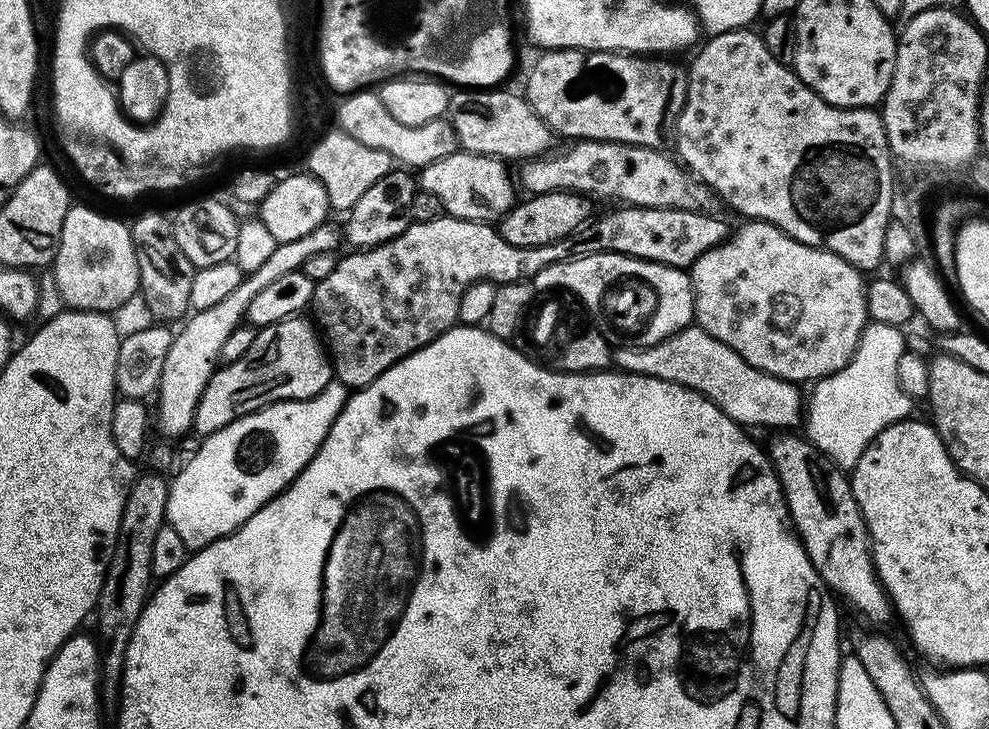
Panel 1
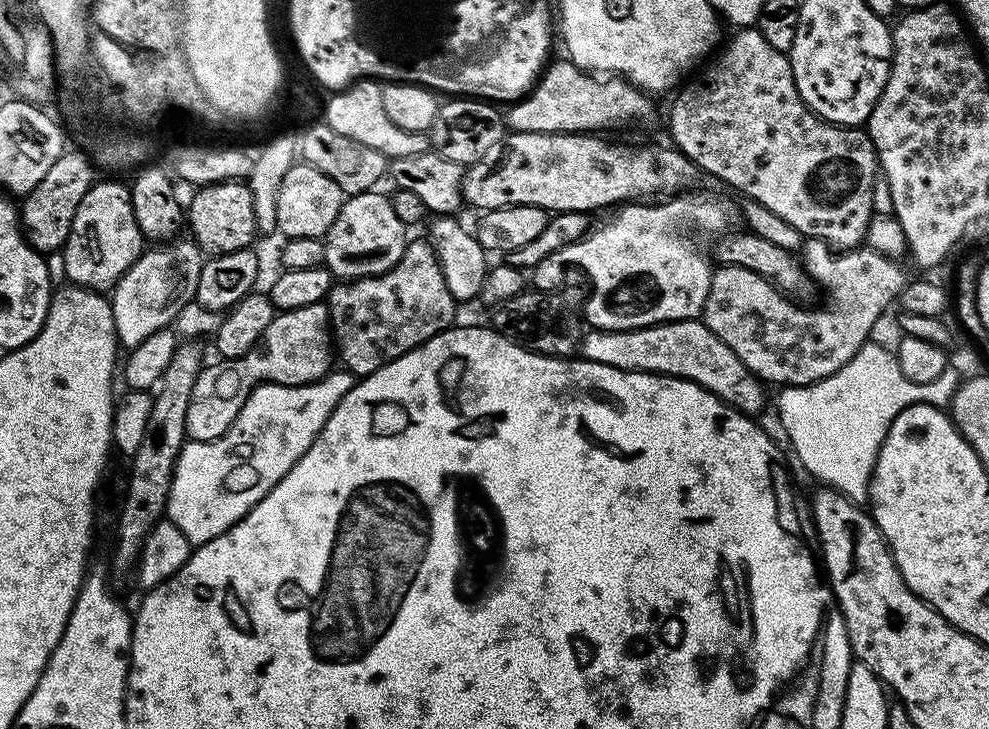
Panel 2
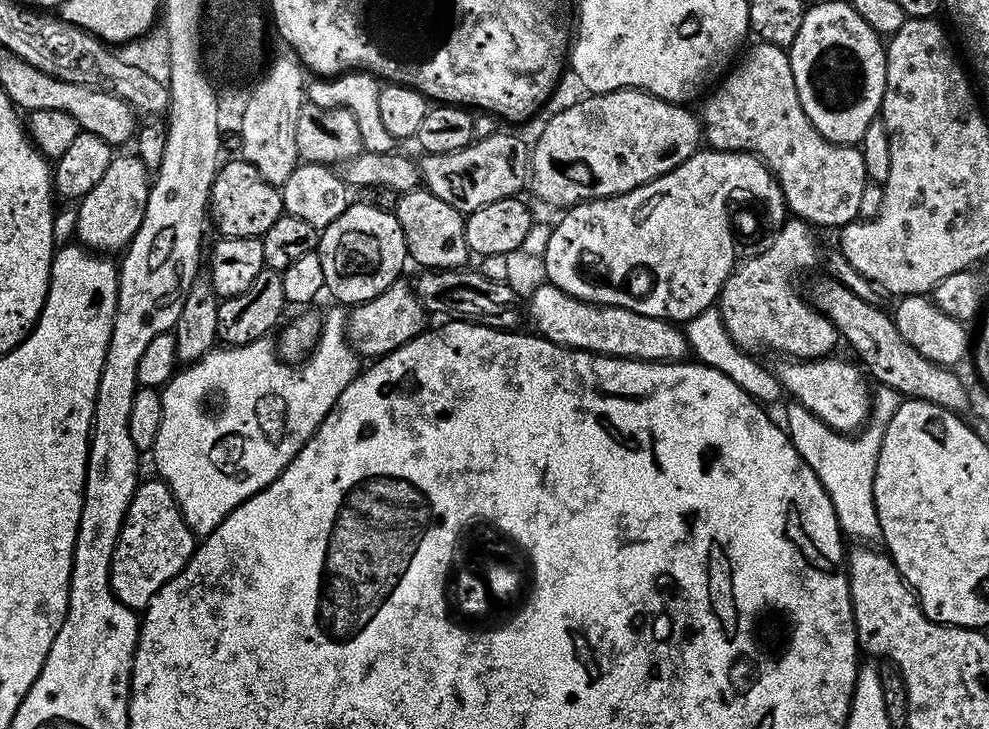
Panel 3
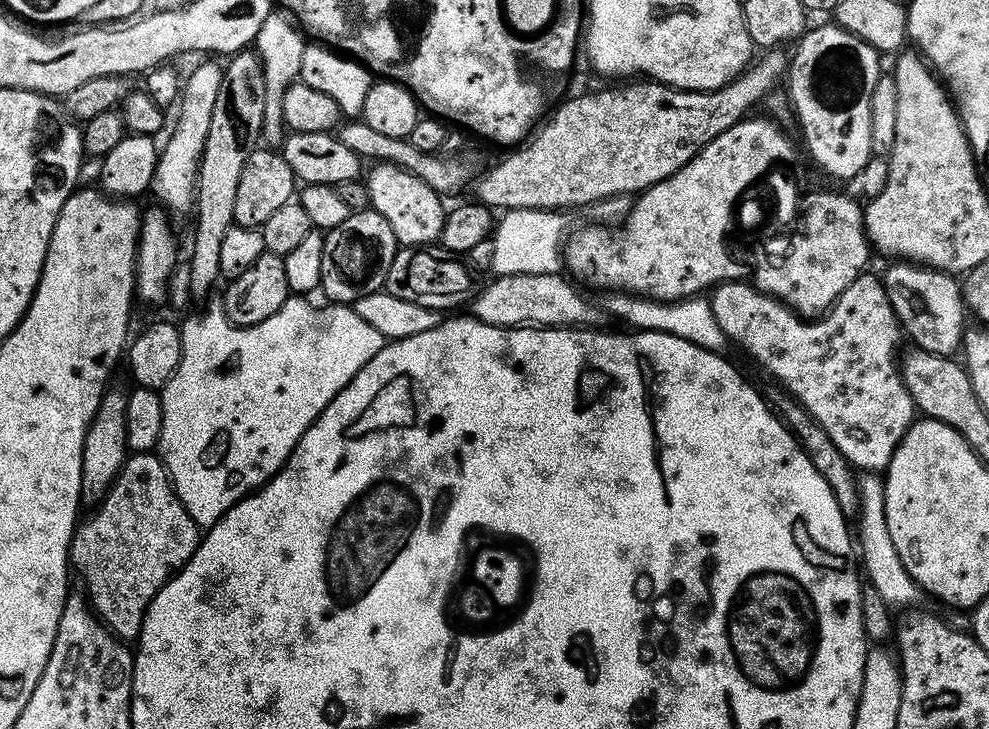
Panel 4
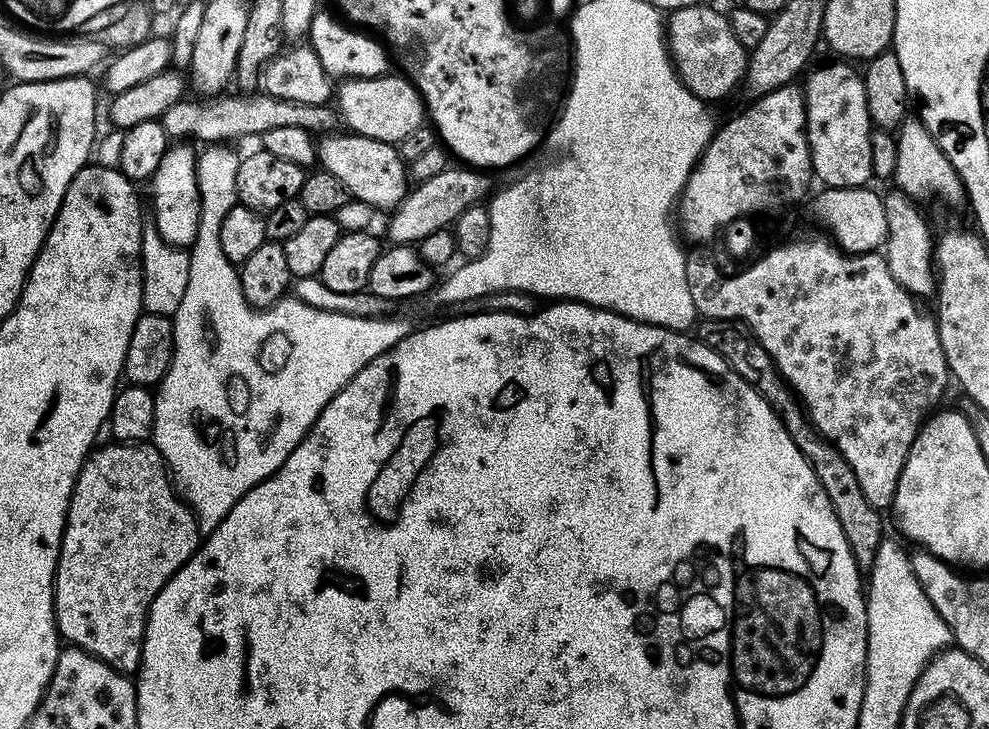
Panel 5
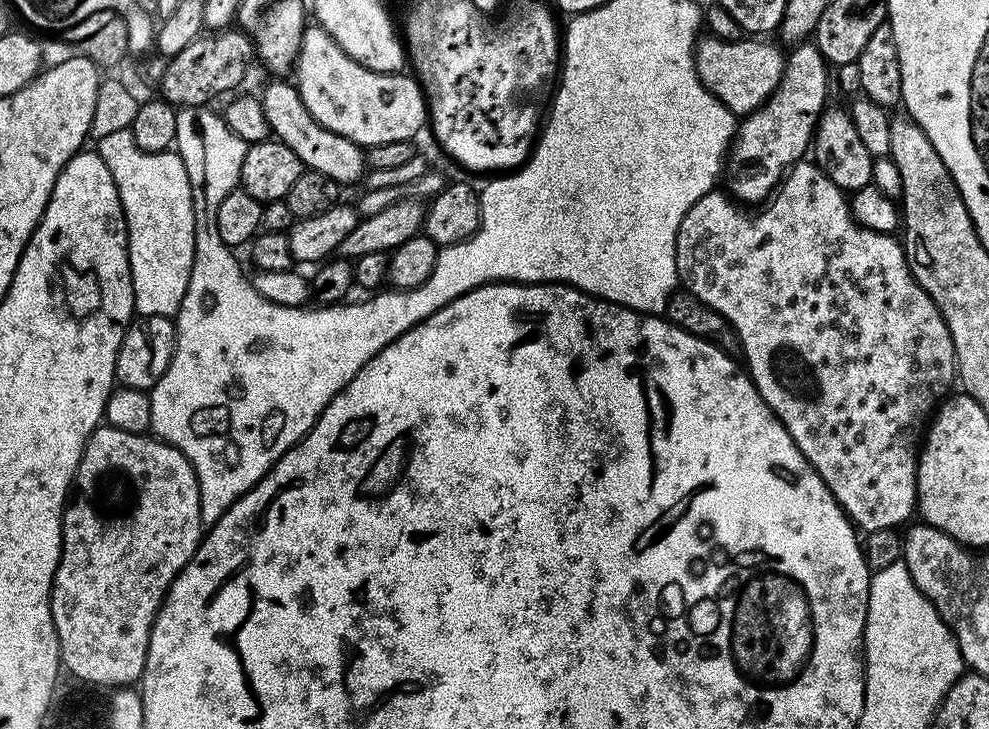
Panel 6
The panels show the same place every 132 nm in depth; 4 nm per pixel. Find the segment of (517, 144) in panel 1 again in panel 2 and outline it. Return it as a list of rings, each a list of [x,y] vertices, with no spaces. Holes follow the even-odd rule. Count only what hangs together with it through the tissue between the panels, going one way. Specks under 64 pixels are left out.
[[[448,98],[437,107],[434,122],[428,128],[431,151],[461,166],[483,160],[492,148],[500,147],[506,135],[506,120],[495,103],[483,98]]]

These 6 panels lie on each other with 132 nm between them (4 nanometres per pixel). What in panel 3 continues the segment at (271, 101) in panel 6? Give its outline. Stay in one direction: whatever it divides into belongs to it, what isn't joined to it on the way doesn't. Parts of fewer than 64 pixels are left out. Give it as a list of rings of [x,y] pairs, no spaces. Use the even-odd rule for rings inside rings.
[[[418,186],[412,192],[403,193],[396,201],[394,214],[402,226],[411,263],[421,264],[419,267],[424,270],[462,268],[469,263],[470,253],[464,233],[465,213],[454,210],[454,206],[442,202],[442,198],[433,192]]]

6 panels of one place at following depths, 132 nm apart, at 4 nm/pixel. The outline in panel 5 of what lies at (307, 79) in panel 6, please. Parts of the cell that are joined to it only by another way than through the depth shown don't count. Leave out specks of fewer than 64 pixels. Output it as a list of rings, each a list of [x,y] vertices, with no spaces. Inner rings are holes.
[[[392,75],[375,76],[369,80],[344,80],[341,88],[339,85],[335,89],[334,104],[340,113],[340,119],[352,127],[349,129],[355,135],[399,145],[406,134],[418,130],[418,126],[425,123],[426,109],[416,87],[403,75]]]

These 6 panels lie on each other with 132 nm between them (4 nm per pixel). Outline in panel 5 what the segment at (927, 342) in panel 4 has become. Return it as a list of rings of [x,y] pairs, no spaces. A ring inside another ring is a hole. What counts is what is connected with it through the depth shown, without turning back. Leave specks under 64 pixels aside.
[[[899,190],[883,193],[888,223],[888,241],[884,243],[882,254],[888,260],[890,274],[902,282],[911,296],[931,297],[938,287],[938,277],[934,267],[934,232],[928,229],[928,220],[920,213],[921,205]]]

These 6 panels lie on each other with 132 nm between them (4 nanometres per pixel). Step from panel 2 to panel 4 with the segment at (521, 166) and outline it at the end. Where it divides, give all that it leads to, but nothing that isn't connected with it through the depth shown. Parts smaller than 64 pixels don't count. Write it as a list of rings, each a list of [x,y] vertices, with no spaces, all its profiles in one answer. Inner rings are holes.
[[[362,118],[345,119],[339,125],[338,135],[342,146],[354,150],[354,154],[358,154],[365,161],[394,164],[397,168],[422,178],[422,182],[426,182],[426,186],[430,186],[444,198],[449,198],[448,196],[454,195],[455,192],[462,191],[468,183],[469,187],[477,175],[475,166],[470,161],[464,160],[463,155],[446,156],[435,152],[423,152],[418,150],[418,146],[412,144],[411,139],[378,134],[378,130],[374,130],[374,126],[370,126]]]

